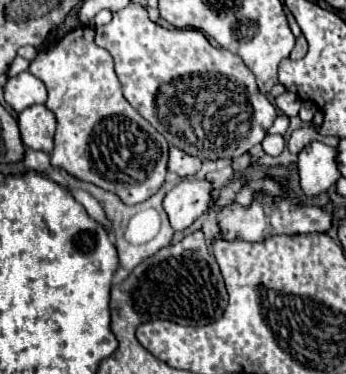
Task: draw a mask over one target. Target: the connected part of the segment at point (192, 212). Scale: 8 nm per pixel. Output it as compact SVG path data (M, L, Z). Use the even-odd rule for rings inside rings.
M185 179L175 185L163 199L163 207L169 215L175 231L185 231L195 219L199 219L213 203L213 183L209 179Z

